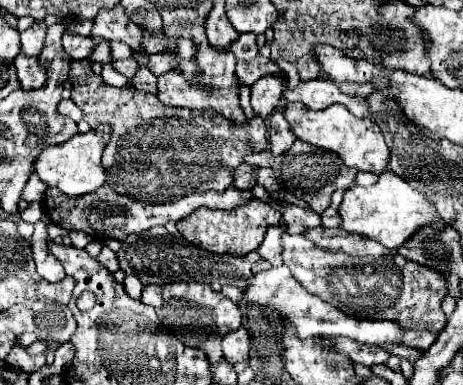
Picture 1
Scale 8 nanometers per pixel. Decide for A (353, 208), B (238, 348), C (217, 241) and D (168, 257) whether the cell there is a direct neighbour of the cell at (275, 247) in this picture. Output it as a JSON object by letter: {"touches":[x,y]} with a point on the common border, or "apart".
{"A":"apart","B":"apart","C":{"touches":[265,232]},"D":{"touches":[264,258]}}

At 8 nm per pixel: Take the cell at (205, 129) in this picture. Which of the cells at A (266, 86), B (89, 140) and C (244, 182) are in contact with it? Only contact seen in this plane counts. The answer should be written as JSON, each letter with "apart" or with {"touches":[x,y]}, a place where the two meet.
{"A":{"touches":[261,117]},"B":{"touches":[105,147]},"C":{"touches":[235,172]}}

